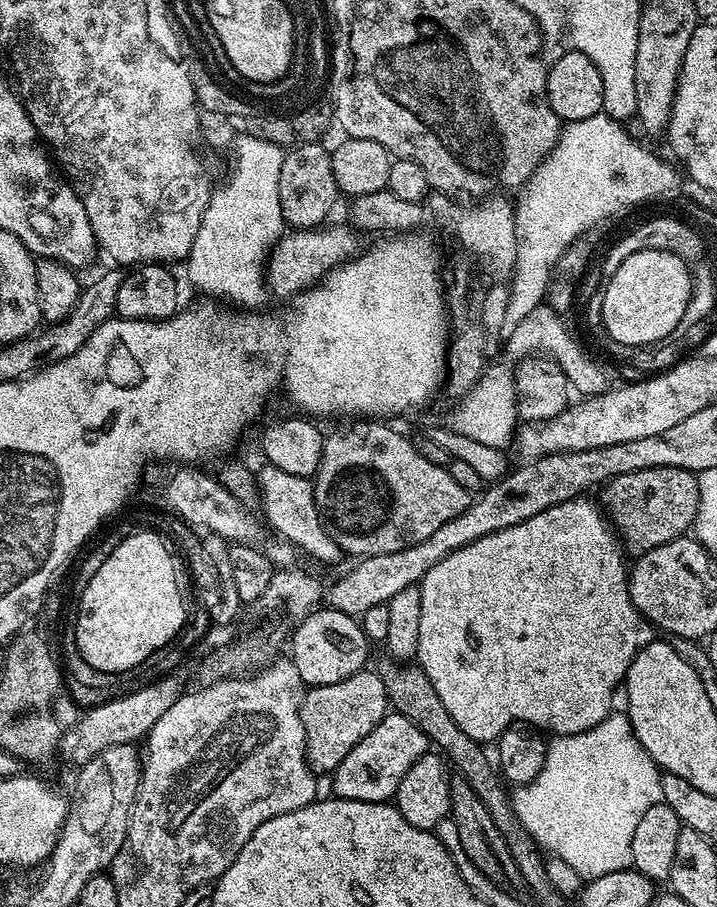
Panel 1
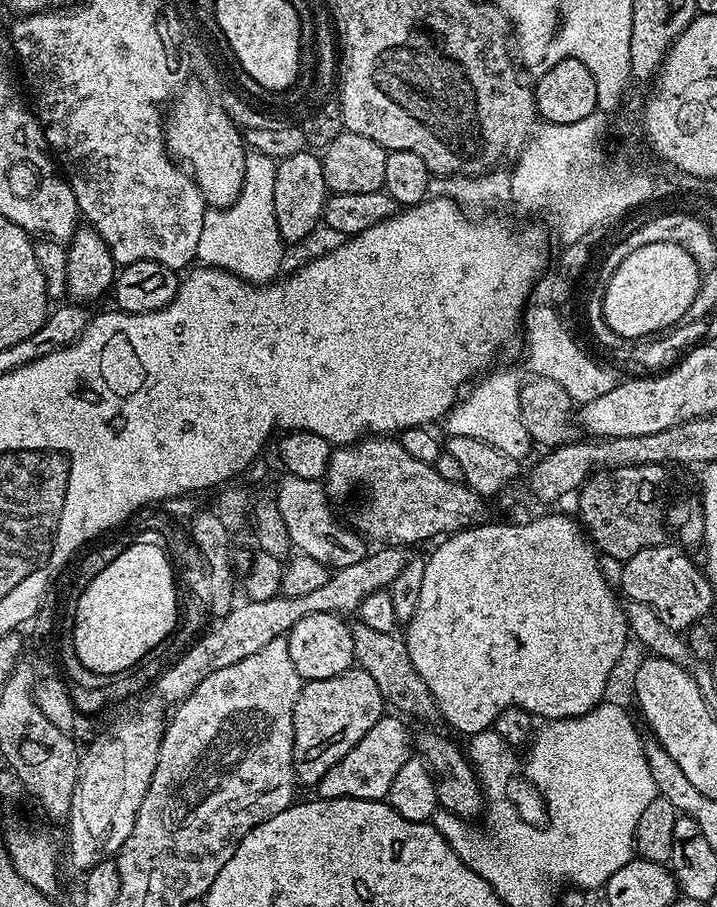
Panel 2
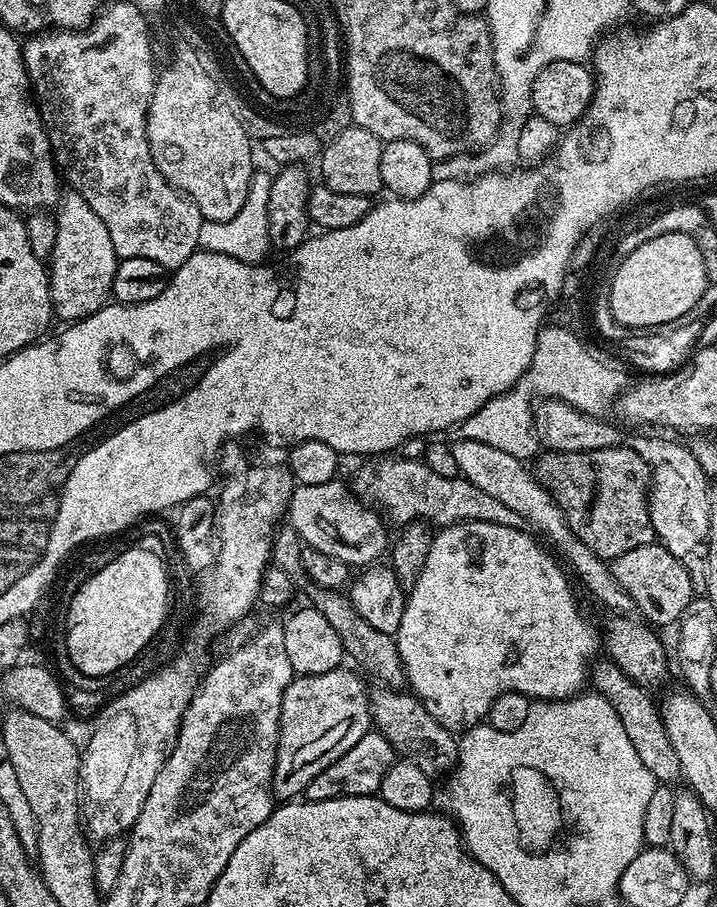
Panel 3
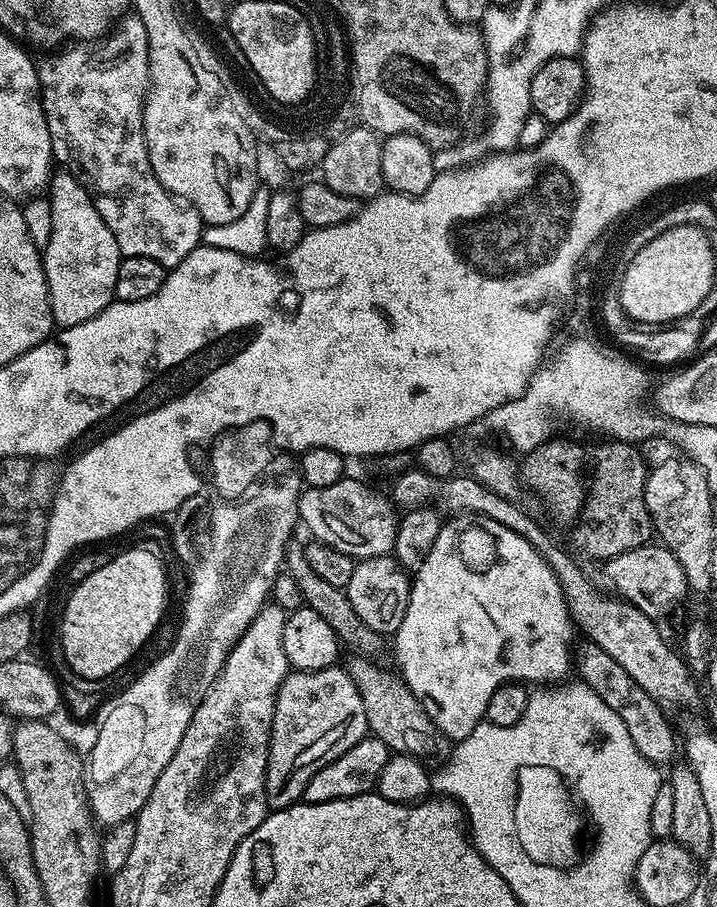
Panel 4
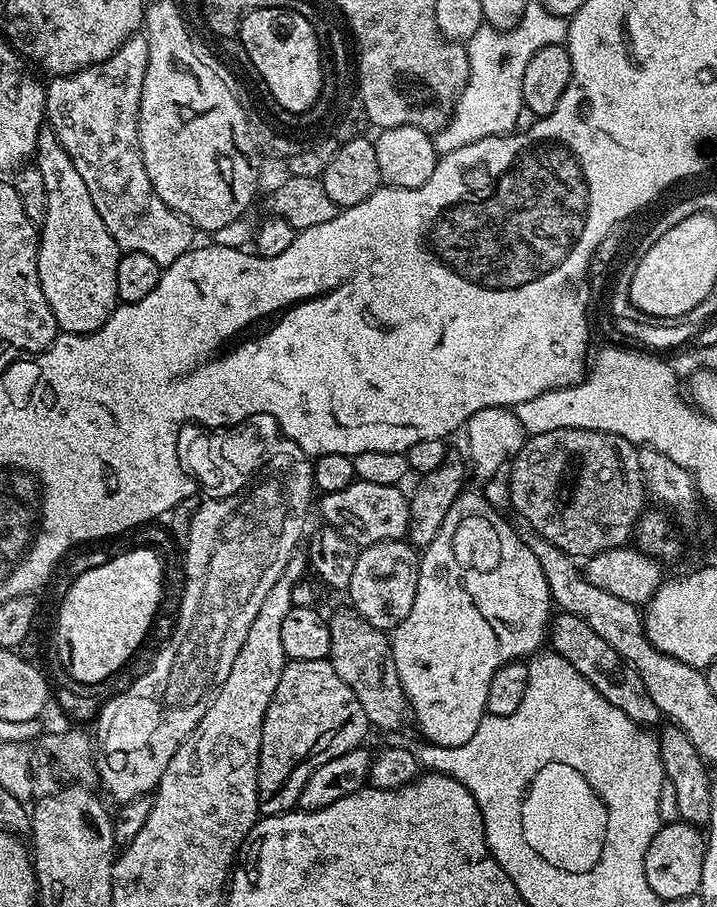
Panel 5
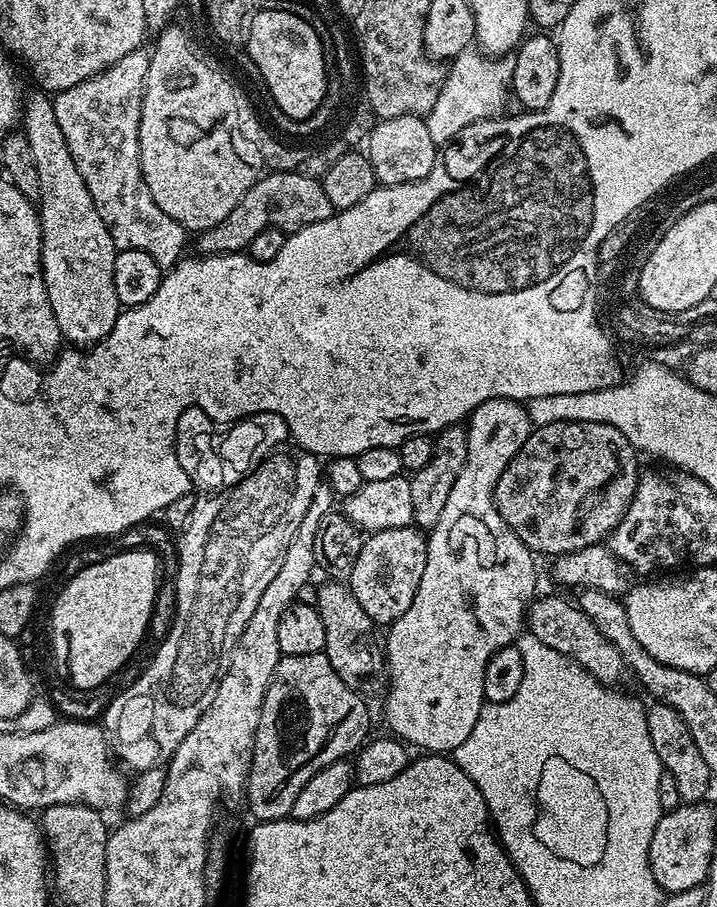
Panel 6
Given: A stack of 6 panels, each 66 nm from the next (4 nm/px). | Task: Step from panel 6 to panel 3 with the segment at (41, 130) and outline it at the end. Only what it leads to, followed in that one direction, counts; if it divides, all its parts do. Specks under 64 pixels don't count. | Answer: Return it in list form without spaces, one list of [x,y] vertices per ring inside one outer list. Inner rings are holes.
[[[75,190],[61,195],[54,208],[56,241],[50,259],[47,261],[48,289],[52,295],[52,310],[57,321],[75,322],[92,316],[99,308],[109,303],[114,286],[114,270],[118,257],[110,233],[102,218]]]

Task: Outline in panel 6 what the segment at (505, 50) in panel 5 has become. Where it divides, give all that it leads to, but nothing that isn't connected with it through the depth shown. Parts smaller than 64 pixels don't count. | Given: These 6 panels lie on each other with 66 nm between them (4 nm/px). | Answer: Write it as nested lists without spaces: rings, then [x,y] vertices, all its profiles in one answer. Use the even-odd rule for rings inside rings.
[[[472,46],[456,55],[447,69],[432,111],[426,117],[430,138],[434,138],[436,145],[447,145],[471,124],[493,119],[505,111],[504,103],[510,100],[514,64],[511,55],[493,58]]]

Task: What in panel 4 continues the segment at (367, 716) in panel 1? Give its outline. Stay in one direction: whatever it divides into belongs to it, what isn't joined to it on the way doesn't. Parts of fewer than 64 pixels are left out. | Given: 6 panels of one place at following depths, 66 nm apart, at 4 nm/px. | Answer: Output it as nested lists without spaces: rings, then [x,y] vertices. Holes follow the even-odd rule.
[[[343,667],[313,672],[289,671],[276,691],[274,718],[270,730],[268,765],[264,793],[269,809],[288,808],[303,797],[306,782],[350,746],[369,735],[362,698]]]

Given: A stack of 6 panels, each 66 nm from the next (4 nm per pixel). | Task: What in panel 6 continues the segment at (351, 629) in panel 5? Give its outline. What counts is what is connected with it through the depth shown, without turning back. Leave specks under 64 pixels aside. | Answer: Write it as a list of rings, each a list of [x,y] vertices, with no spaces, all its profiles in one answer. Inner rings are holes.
[[[325,579],[325,584],[317,585],[316,607],[322,626],[326,626],[326,642],[323,654],[334,666],[338,678],[346,682],[346,686],[359,689],[360,684],[368,684],[375,676],[383,677],[386,672],[386,648],[383,643],[376,641],[377,629],[374,627],[369,614],[362,610],[361,603],[355,598],[347,583]]]

